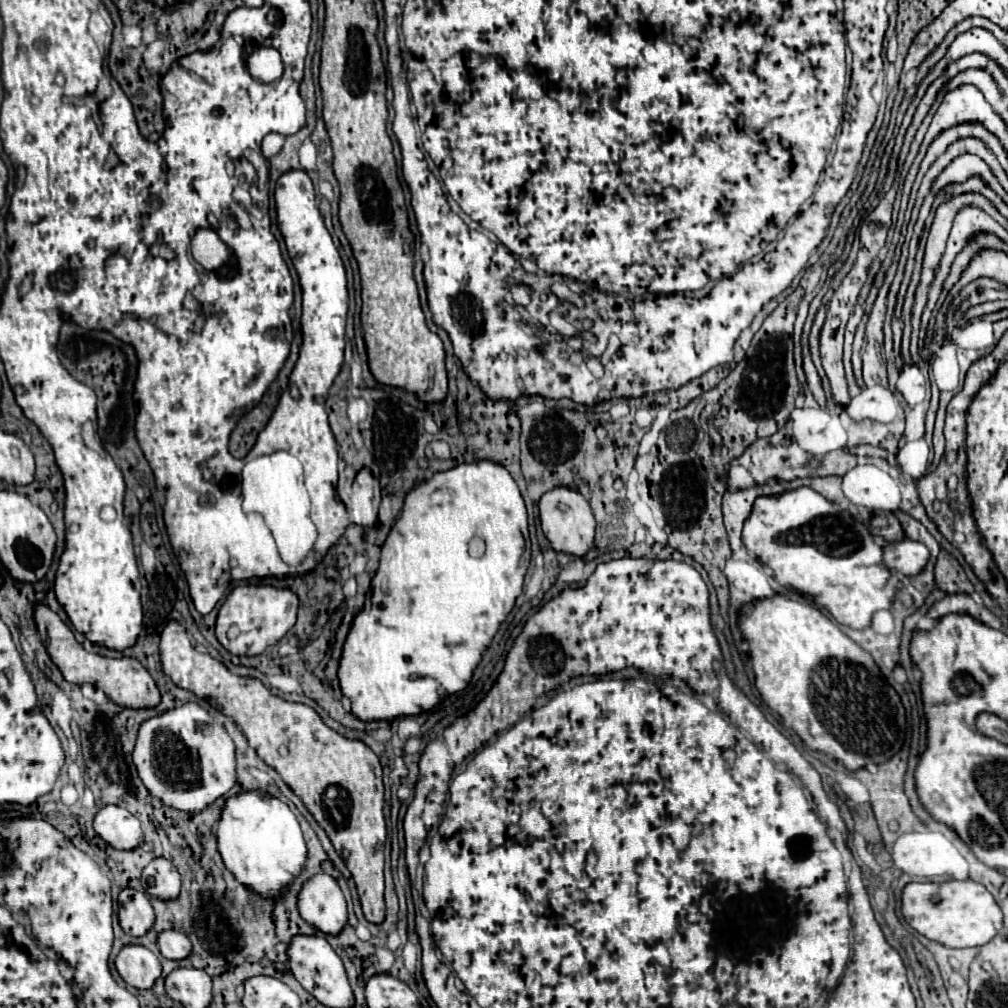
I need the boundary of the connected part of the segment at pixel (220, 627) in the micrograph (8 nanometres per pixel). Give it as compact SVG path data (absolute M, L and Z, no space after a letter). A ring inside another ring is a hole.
M242 584L234 588L222 604L216 620L216 636L228 652L238 656L256 656L268 646L276 644L296 624L296 612L298 596L290 588L276 588L270 584ZM232 626L238 628L236 638L228 636Z

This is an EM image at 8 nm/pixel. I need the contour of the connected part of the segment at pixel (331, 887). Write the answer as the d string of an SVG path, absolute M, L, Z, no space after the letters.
M328 874L308 878L298 894L300 916L326 934L338 934L348 918L338 882Z

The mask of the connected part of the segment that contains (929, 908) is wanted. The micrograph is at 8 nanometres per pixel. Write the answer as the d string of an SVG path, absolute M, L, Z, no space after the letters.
M948 880L942 884L908 884L902 892L902 914L922 936L948 948L978 948L988 944L1004 924L1004 914L986 886L974 880Z

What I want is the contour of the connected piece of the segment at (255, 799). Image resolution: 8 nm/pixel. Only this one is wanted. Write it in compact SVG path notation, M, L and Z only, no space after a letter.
M246 790L230 796L220 810L216 838L226 868L264 898L278 896L306 862L306 844L294 812L264 790Z

